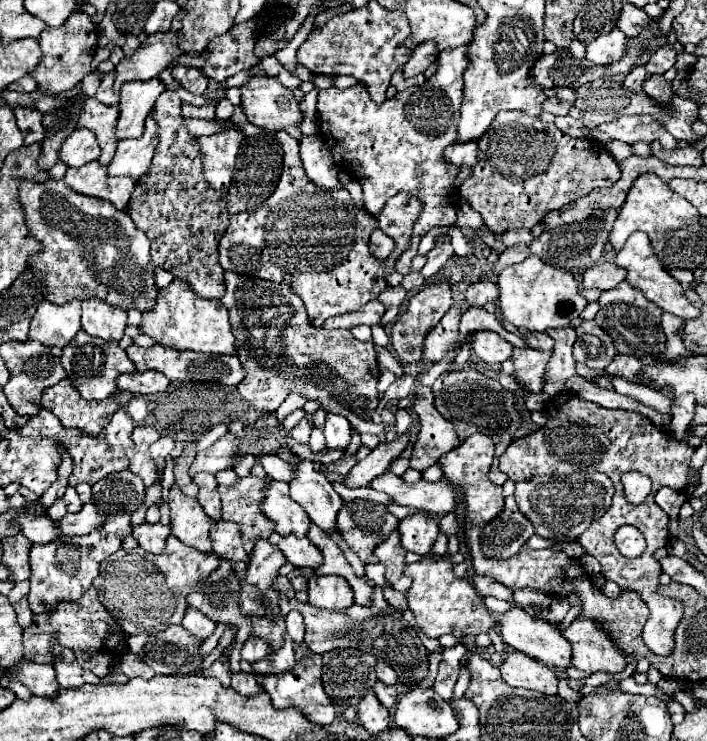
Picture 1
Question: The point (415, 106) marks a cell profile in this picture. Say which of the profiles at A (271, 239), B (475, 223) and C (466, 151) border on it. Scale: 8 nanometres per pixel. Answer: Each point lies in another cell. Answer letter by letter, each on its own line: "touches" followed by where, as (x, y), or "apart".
A: touches (413, 224)
B: touches (456, 216)
C: touches (446, 159)

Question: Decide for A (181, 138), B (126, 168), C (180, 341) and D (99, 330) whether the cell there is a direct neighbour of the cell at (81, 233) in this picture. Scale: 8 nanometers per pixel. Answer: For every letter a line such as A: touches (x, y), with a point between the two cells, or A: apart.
A: touches (145, 235)
B: apart
C: touches (155, 303)
D: touches (105, 302)

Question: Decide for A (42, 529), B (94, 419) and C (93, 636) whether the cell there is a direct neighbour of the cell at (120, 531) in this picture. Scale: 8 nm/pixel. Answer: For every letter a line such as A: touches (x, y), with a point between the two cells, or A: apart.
A: touches (48, 541)
B: apart
C: touches (63, 599)

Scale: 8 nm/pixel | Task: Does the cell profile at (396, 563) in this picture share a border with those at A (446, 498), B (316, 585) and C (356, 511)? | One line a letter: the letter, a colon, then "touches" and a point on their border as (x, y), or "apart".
A: apart
B: apart
C: touches (384, 539)

